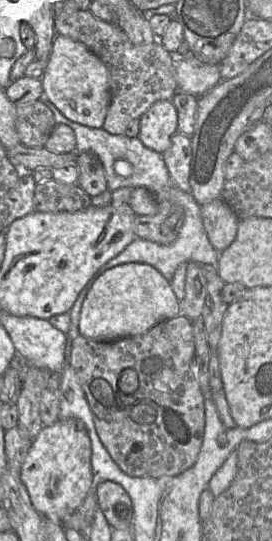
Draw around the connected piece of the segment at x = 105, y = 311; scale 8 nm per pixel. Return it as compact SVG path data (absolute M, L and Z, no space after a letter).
M130 262L108 269L93 282L82 305L79 330L86 338L111 342L143 334L158 323L180 314L180 301L176 298L171 283L153 266Z

